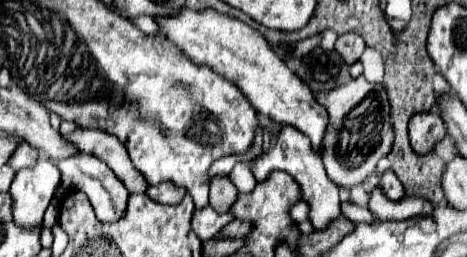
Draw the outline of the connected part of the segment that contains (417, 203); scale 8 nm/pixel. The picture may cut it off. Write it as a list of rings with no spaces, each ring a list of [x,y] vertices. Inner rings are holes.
[[[373,188],[369,196],[369,210],[379,218],[379,220],[403,220],[411,218],[413,214],[427,214],[431,210],[429,200],[423,198],[403,198],[403,200],[389,200],[379,188]]]

